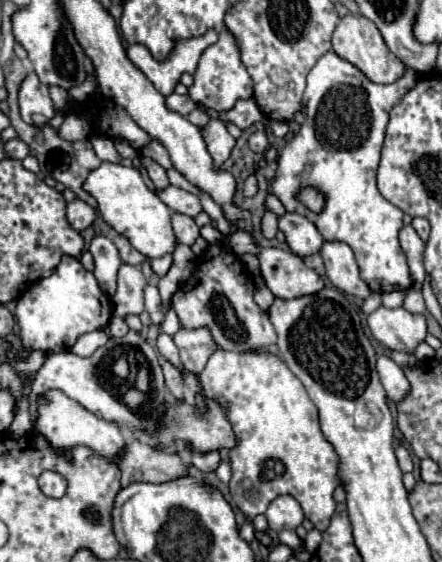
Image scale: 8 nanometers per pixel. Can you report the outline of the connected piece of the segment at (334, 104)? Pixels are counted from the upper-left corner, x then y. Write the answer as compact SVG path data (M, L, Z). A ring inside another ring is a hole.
M334 51L324 53L306 79L306 121L298 135L282 149L278 157L278 173L272 181L272 193L284 203L286 211L308 217L324 239L340 239L352 247L360 277L374 293L412 287L406 257L398 243L404 213L380 195L374 175L380 161L388 113L414 85L416 79L412 69L392 85L378 85ZM298 185L316 185L326 195L322 213L312 213L296 201L294 195Z

